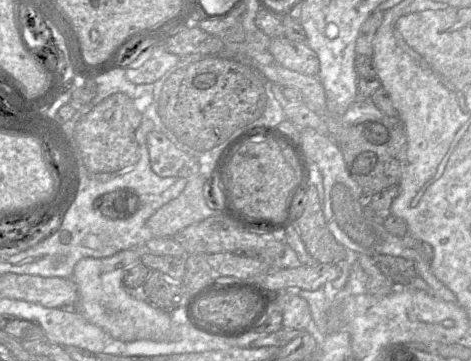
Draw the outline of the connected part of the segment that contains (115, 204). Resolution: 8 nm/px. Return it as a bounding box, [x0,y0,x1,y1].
[94,189,141,219]

